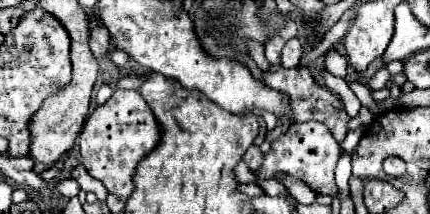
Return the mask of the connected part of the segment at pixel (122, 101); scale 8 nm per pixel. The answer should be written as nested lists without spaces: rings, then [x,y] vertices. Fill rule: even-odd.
[[[115,90],[103,106],[93,110],[79,134],[81,162],[93,178],[105,184],[107,192],[127,198],[133,192],[133,176],[139,162],[159,144],[159,140],[161,126],[143,96],[137,90]]]

